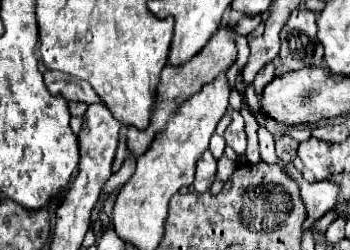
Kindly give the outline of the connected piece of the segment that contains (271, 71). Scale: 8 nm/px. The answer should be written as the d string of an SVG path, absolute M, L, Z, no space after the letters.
M268 62L264 68L260 68L260 72L258 72L256 78L254 78L256 94L262 92L262 88L264 88L272 78L274 78L274 74L276 74L276 66L274 66L274 62Z

